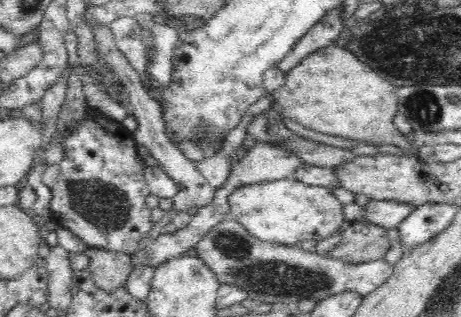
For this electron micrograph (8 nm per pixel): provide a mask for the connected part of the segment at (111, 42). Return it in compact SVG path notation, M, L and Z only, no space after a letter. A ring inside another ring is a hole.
M95 17L90 21L97 48L102 52L108 65L112 68L123 85L125 85L125 90L129 93L130 103L134 108L132 115L135 117L135 120L137 120L137 129L132 132L134 143L136 145L139 144L139 146L145 146L145 148L149 150L149 154L155 158L155 162L157 162L159 169L175 181L177 185L177 194L172 198L173 205L171 214L178 215L187 213L190 208L197 208L198 206L207 204L213 196L215 187L213 187L211 181L199 171L197 163L185 156L181 149L173 146L168 141L169 138L167 138L166 132L164 131L160 102L155 101L151 98L149 93L147 93L148 86L146 85L146 81L143 80L144 77L133 70L133 67L128 63L125 55L119 50L110 24L98 22Z

